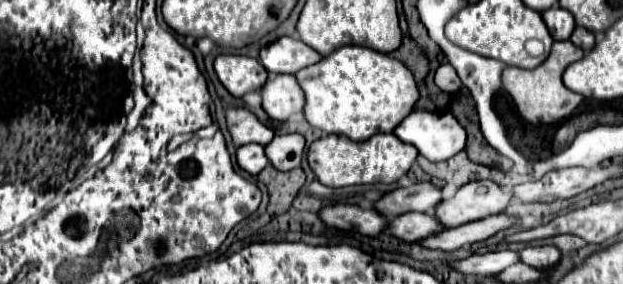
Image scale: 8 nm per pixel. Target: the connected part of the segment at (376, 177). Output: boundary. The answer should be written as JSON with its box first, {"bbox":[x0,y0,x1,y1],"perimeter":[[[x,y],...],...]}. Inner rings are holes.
{"bbox":[308,134,418,188],"perimeter":[[[330,134],[314,140],[308,148],[308,164],[312,172],[324,186],[332,188],[352,186],[352,184],[376,184],[376,182],[392,184],[404,174],[408,174],[416,156],[418,150],[398,140],[394,134],[374,134],[364,142],[354,142],[346,136]]]}

